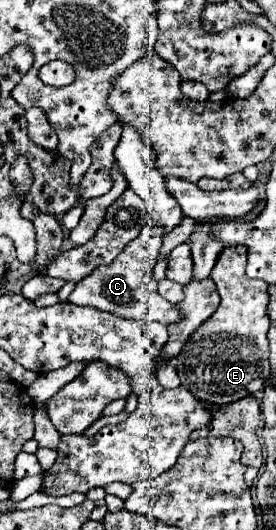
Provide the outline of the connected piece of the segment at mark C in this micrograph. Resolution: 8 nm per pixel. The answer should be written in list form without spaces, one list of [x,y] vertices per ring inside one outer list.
[[[154,223],[146,225],[138,233],[138,237],[130,241],[110,265],[98,267],[94,273],[78,281],[68,301],[74,305],[88,305],[100,311],[122,315],[124,319],[148,319],[148,321],[158,321],[162,325],[178,321],[180,313],[176,311],[176,307],[158,295],[156,281],[154,281],[154,287],[150,287],[150,281],[148,281],[150,273],[154,271],[160,245],[162,245],[162,227]]]

